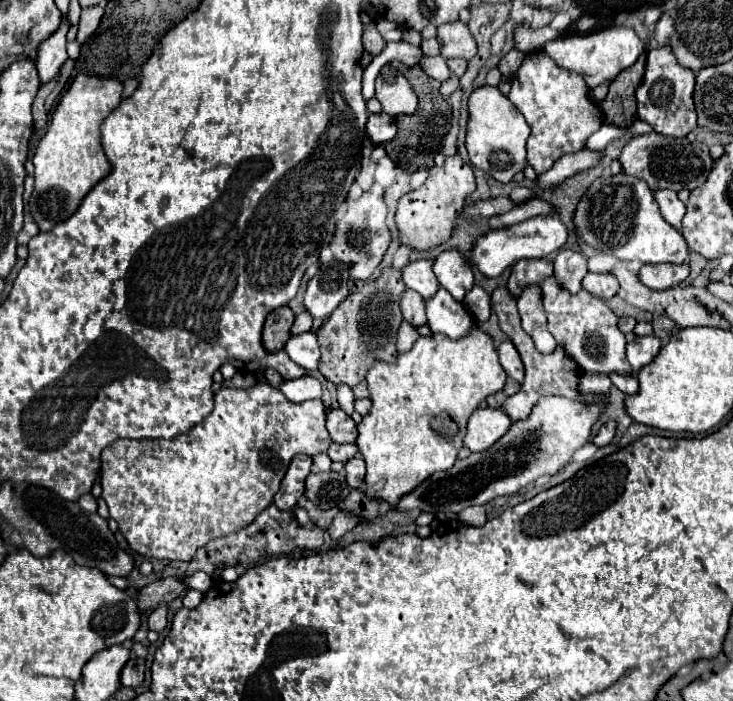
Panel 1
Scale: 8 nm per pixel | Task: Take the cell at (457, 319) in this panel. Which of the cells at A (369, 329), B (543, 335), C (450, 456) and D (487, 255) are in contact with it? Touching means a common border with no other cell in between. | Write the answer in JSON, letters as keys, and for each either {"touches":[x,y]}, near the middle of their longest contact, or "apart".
{"A":"apart","B":"apart","C":{"touches":[453,338]},"D":"apart"}

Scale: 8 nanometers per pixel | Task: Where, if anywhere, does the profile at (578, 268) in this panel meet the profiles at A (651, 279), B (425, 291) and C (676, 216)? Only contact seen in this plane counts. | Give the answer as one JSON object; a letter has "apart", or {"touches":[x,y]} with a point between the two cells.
{"A":"apart","B":"apart","C":"apart"}

